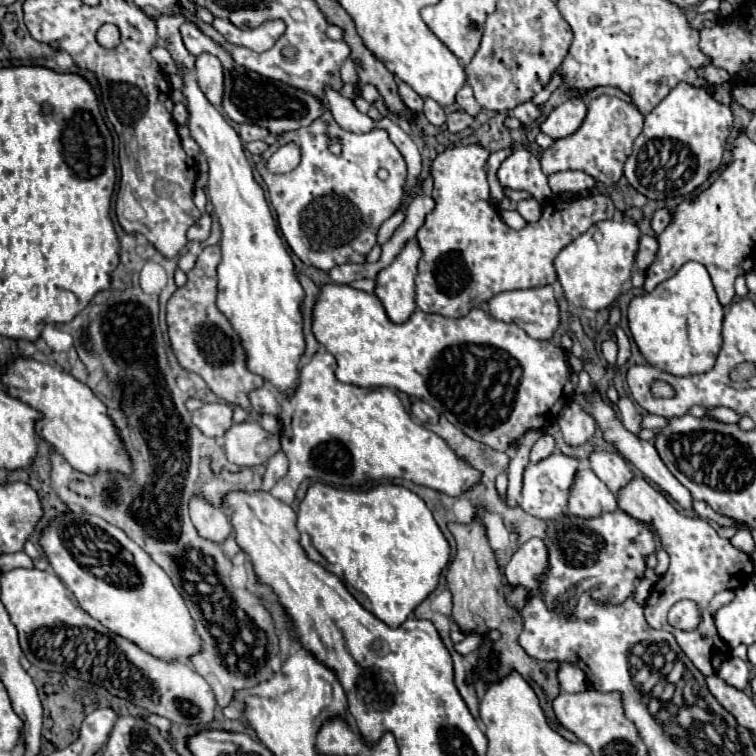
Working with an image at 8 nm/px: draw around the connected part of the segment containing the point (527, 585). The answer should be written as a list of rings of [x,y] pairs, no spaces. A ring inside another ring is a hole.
[[[530,539],[520,545],[504,569],[504,577],[510,589],[524,587],[528,593],[540,589],[538,581],[548,571],[548,547],[542,539]]]

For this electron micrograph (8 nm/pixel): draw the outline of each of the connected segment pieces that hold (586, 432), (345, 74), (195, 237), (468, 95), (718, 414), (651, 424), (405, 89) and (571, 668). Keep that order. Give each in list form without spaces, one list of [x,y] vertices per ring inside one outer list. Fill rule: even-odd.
[[[568,403],[560,411],[558,425],[562,429],[564,441],[570,447],[578,447],[582,443],[588,443],[596,431],[594,417],[590,417],[578,403]]]
[[[348,59],[348,61],[342,65],[340,73],[342,73],[342,81],[344,81],[344,83],[356,83],[356,81],[358,81],[358,75],[356,75],[354,61],[352,61],[352,59]]]
[[[204,213],[204,215],[200,217],[200,221],[196,221],[196,223],[188,229],[188,239],[190,239],[190,241],[204,241],[204,239],[208,239],[208,235],[210,235],[210,223],[212,223],[210,215]]]
[[[468,83],[458,91],[456,103],[458,103],[468,115],[472,115],[472,117],[476,117],[476,115],[482,111],[482,107],[476,103],[476,99],[474,99],[474,95],[472,95],[472,87],[470,87]]]
[[[714,407],[714,409],[708,409],[706,411],[706,417],[712,417],[720,423],[738,423],[738,415],[732,411],[732,409],[726,409],[726,407]]]
[[[644,413],[642,415],[642,425],[644,425],[644,429],[662,429],[664,425],[668,425],[668,419],[660,417],[660,415]]]
[[[400,83],[398,85],[398,91],[400,91],[400,97],[402,97],[402,101],[404,101],[404,105],[410,109],[410,111],[414,111],[414,113],[422,113],[422,97],[410,87],[410,85],[406,85],[406,83]]]
[[[560,663],[560,673],[558,673],[558,679],[560,679],[560,685],[566,693],[580,693],[580,691],[586,691],[586,677],[584,677],[584,671],[578,669],[576,665],[570,665],[570,663]]]

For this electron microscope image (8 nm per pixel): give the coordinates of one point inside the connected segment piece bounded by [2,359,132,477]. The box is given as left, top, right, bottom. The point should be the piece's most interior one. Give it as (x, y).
(76, 423)

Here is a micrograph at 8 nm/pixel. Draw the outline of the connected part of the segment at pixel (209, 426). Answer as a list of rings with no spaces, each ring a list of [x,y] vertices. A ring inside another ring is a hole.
[[[206,403],[204,407],[192,411],[192,423],[206,437],[220,439],[232,425],[232,407],[226,403]]]

